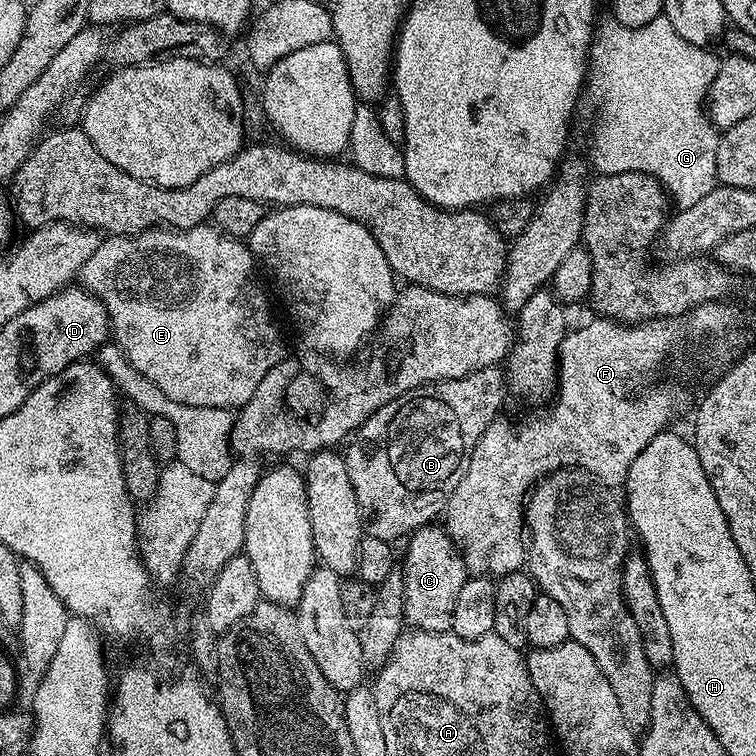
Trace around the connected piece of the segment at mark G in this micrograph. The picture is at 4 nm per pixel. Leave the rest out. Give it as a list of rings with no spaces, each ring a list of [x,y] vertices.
[[[663,14],[654,18],[654,22],[646,22],[646,26],[638,26],[637,28],[622,26],[615,18],[608,18],[601,30],[599,27],[598,35],[593,39],[590,49],[591,63],[586,69],[586,96],[592,99],[592,104],[596,107],[596,130],[592,134],[590,164],[597,173],[613,176],[614,174],[626,174],[627,172],[644,172],[647,176],[653,176],[664,187],[671,203],[677,209],[689,208],[694,206],[694,202],[702,202],[702,198],[706,198],[706,194],[710,194],[710,190],[718,187],[716,163],[718,162],[718,146],[720,145],[721,133],[716,125],[708,119],[706,101],[710,86],[720,69],[721,57],[719,55],[715,56],[710,51],[712,50],[707,47],[692,45],[690,42],[686,42],[685,38],[679,37],[676,30],[670,26],[669,19]]]

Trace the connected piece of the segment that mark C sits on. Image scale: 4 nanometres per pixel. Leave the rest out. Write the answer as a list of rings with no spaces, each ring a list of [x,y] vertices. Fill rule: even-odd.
[[[433,522],[431,524],[423,524],[418,531],[412,533],[407,537],[406,545],[408,549],[405,550],[404,556],[402,552],[402,575],[404,578],[404,619],[409,629],[418,632],[451,632],[452,623],[454,622],[454,606],[458,602],[458,594],[462,590],[462,586],[468,581],[470,575],[468,567],[464,564],[464,555],[461,554],[460,549],[455,540],[452,539],[452,535],[449,534],[447,527],[441,526],[439,523]]]

